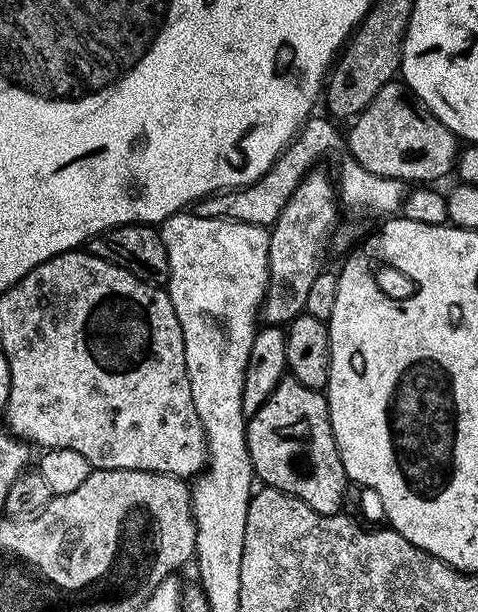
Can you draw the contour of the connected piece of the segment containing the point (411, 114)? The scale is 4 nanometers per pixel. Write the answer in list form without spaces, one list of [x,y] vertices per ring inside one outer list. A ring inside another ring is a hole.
[[[392,81],[381,87],[352,124],[348,152],[375,175],[415,185],[431,185],[451,175],[456,166],[459,139],[424,108],[402,82]]]

